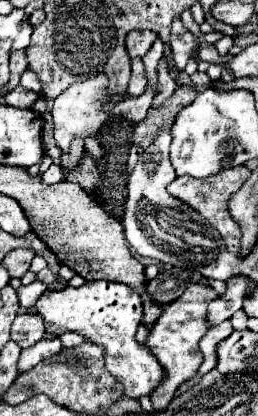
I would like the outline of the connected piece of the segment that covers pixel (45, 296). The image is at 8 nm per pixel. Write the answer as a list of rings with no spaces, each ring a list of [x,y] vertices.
[[[97,280],[87,282],[81,288],[67,286],[63,290],[45,290],[37,300],[35,310],[43,318],[45,330],[55,336],[61,336],[63,332],[81,332],[87,340],[103,344],[105,368],[123,382],[129,398],[149,396],[155,390],[155,384],[163,380],[163,368],[159,368],[159,362],[151,358],[151,352],[143,344],[135,342],[135,332],[143,316],[143,302],[127,284]]]

